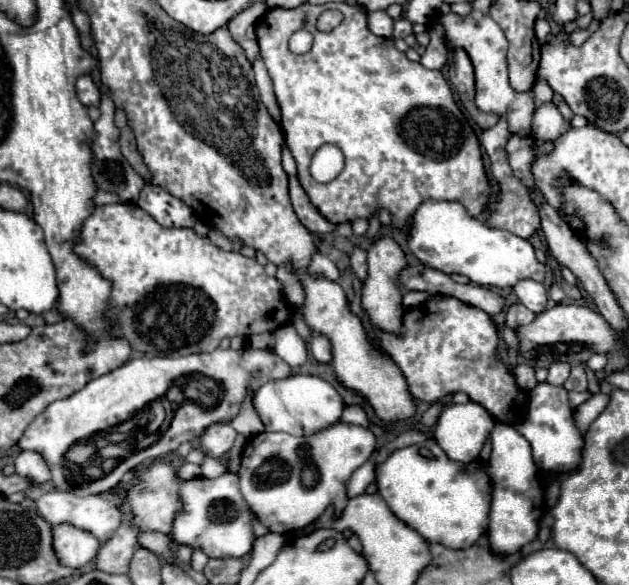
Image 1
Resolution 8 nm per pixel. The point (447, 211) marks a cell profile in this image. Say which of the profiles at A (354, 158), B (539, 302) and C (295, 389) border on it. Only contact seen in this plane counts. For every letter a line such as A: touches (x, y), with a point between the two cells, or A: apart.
A: touches (446, 201)
B: touches (530, 279)
C: apart

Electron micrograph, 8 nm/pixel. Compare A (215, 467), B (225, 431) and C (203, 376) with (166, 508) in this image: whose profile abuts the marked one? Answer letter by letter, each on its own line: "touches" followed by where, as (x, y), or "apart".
A: apart
B: apart
C: touches (158, 457)

